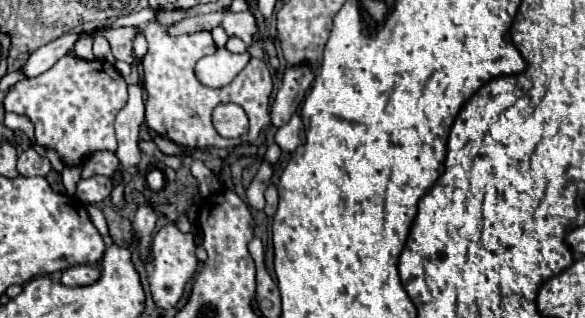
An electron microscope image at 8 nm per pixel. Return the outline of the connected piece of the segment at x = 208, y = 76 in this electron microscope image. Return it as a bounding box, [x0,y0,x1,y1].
[195,49,249,87]

